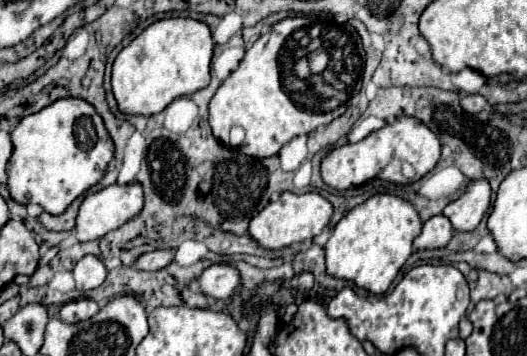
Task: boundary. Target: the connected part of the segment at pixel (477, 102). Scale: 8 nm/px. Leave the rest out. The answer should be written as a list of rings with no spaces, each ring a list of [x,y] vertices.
[[[465,95],[465,97],[461,99],[461,107],[463,107],[463,111],[467,111],[467,113],[479,113],[479,111],[483,111],[485,105],[487,105],[487,101],[485,101],[485,97],[481,97],[481,95]]]

